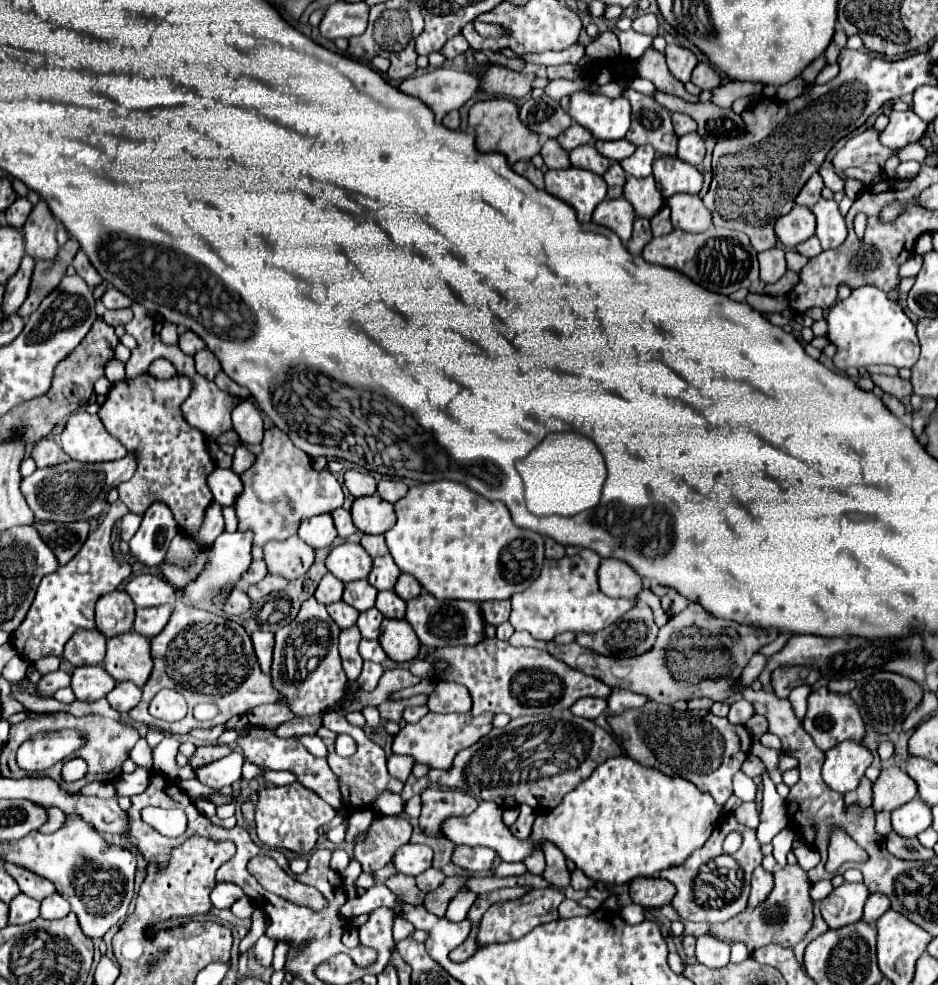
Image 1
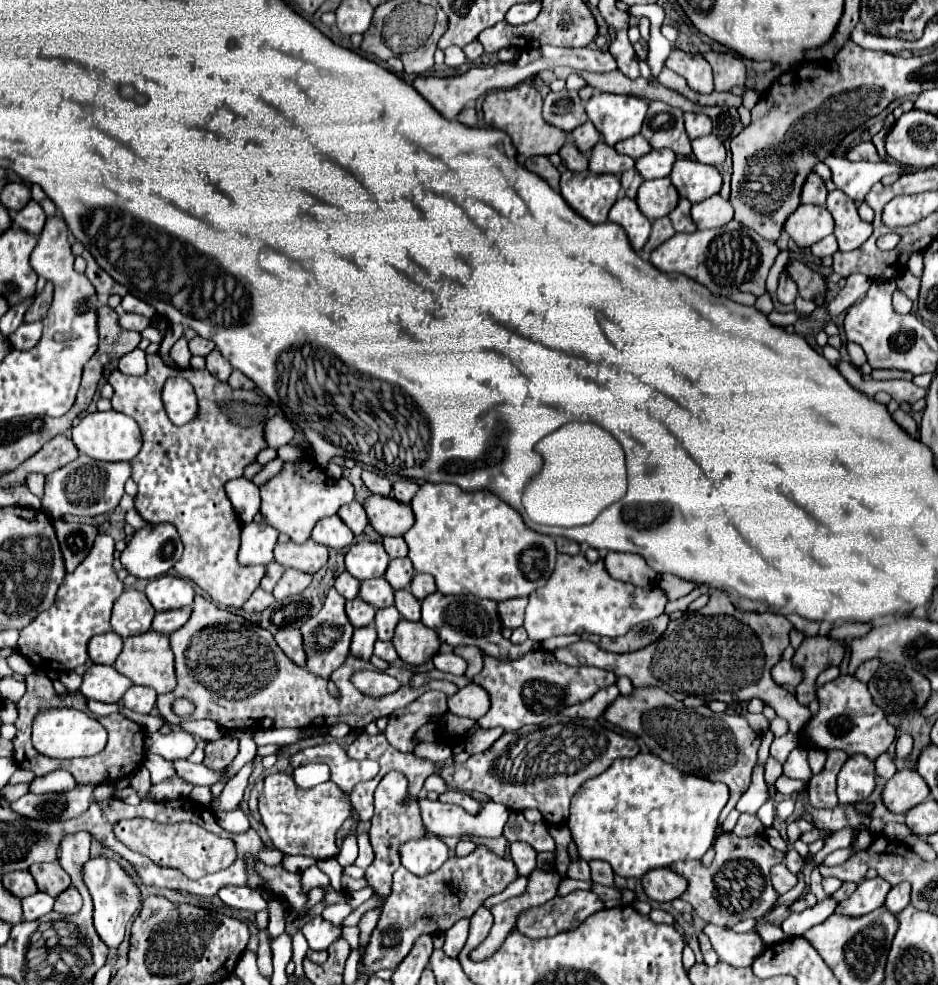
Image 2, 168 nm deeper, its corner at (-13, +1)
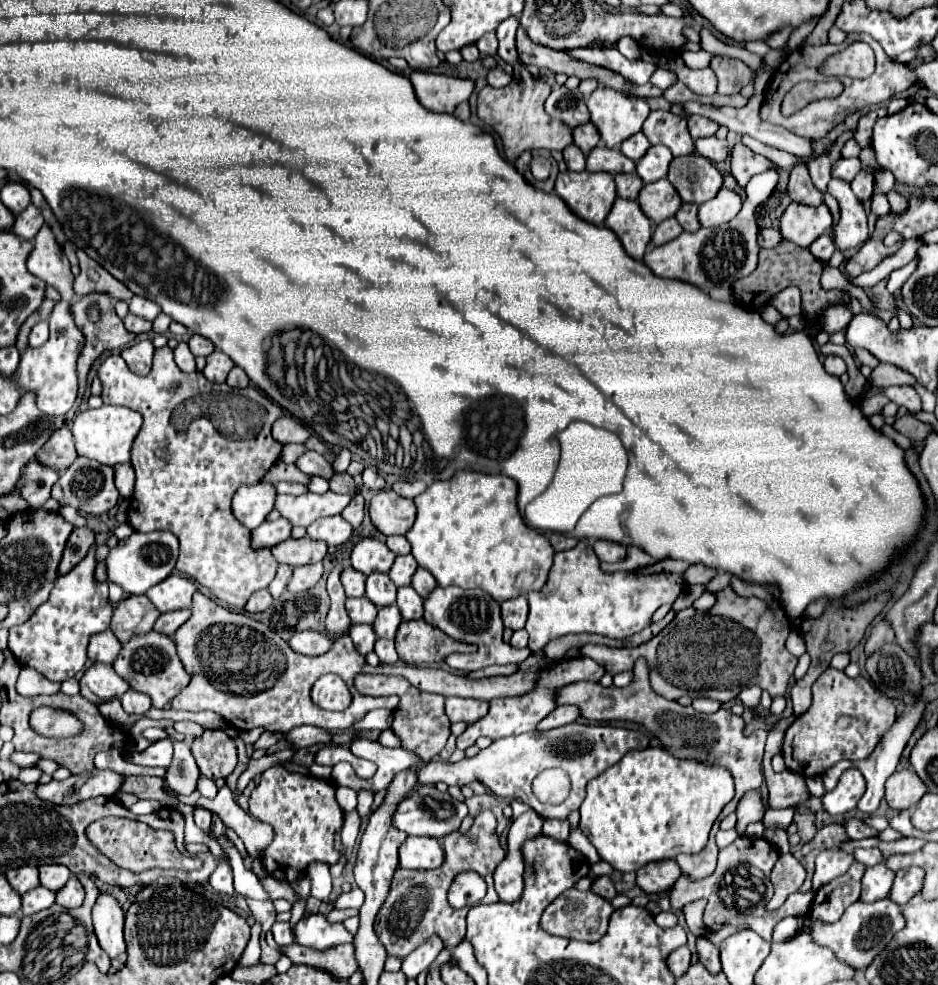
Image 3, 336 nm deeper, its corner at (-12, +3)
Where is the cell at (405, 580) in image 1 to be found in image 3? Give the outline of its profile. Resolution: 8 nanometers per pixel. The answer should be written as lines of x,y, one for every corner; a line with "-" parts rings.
417,569
415,571
415,575
413,575
413,581
411,581
411,587
425,599
435,587
437,587
437,581
435,581
435,577
427,571
427,569

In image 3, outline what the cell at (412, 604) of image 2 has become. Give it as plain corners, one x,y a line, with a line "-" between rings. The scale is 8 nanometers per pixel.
401,587
397,593
397,607
401,609
403,621
413,621
423,617
423,599
413,587

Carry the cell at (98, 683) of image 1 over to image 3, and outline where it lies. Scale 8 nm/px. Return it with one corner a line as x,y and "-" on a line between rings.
93,663
81,677
81,695
91,703
103,703
111,699
119,699
127,689
127,681
123,681
111,665

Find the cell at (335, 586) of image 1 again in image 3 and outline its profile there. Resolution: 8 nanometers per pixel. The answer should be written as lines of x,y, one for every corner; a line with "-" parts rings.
347,565
341,573
341,581
345,587
347,597
363,597
365,595
365,579
367,575
355,571
351,565

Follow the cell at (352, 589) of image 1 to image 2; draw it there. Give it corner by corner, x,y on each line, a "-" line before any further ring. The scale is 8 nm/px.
382,577
366,579
366,581
362,581
362,587
360,587
360,599
364,599
366,603
370,603
376,609
390,607
390,605
394,605
394,589

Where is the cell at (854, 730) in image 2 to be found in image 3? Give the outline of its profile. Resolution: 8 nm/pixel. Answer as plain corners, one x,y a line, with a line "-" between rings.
829,667
813,685
811,707
785,731
781,755
789,771
801,777
819,777
841,759
869,757
883,731
895,723
895,717
893,701
883,697
865,677
851,679
843,671

